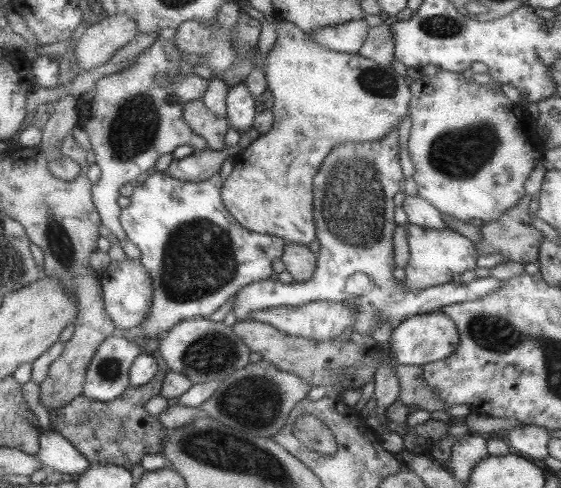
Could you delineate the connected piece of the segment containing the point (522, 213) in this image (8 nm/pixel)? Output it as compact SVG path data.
M524 194L512 208L505 210L498 220L478 223L482 240L474 244L476 253L480 255L501 254L506 256L507 260L521 263L523 266L527 263L534 263L538 258L539 246L543 237L540 230L532 227L530 223L532 209L529 201L530 195Z

